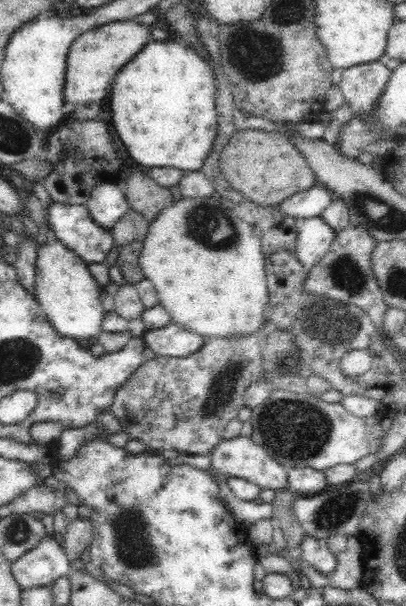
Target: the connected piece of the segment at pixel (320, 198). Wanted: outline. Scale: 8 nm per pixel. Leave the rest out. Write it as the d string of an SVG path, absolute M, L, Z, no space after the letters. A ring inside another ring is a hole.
M314 183L310 189L299 191L294 195L284 199L276 205L276 208L286 216L294 219L313 218L320 216L322 209L332 201L332 192L322 186L322 184Z

